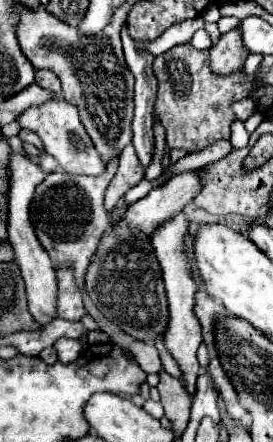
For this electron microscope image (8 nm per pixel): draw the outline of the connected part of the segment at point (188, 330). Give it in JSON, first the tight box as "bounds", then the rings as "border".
{"bounds":[151,213,201,396],"border":[[[179,213],[175,215],[173,219],[165,221],[153,235],[151,235],[151,243],[153,243],[153,249],[155,249],[155,255],[157,255],[157,261],[161,265],[161,271],[163,271],[163,283],[165,283],[165,293],[167,293],[167,303],[169,303],[169,327],[165,331],[165,345],[167,345],[167,351],[177,359],[181,371],[183,371],[183,385],[187,392],[193,396],[195,393],[195,379],[199,375],[199,363],[197,363],[197,349],[201,345],[201,325],[197,321],[197,317],[193,315],[193,295],[197,291],[197,283],[195,279],[191,277],[191,265],[187,263],[183,251],[185,251],[185,245],[183,245],[183,239],[187,235],[187,215],[185,213]]]}

